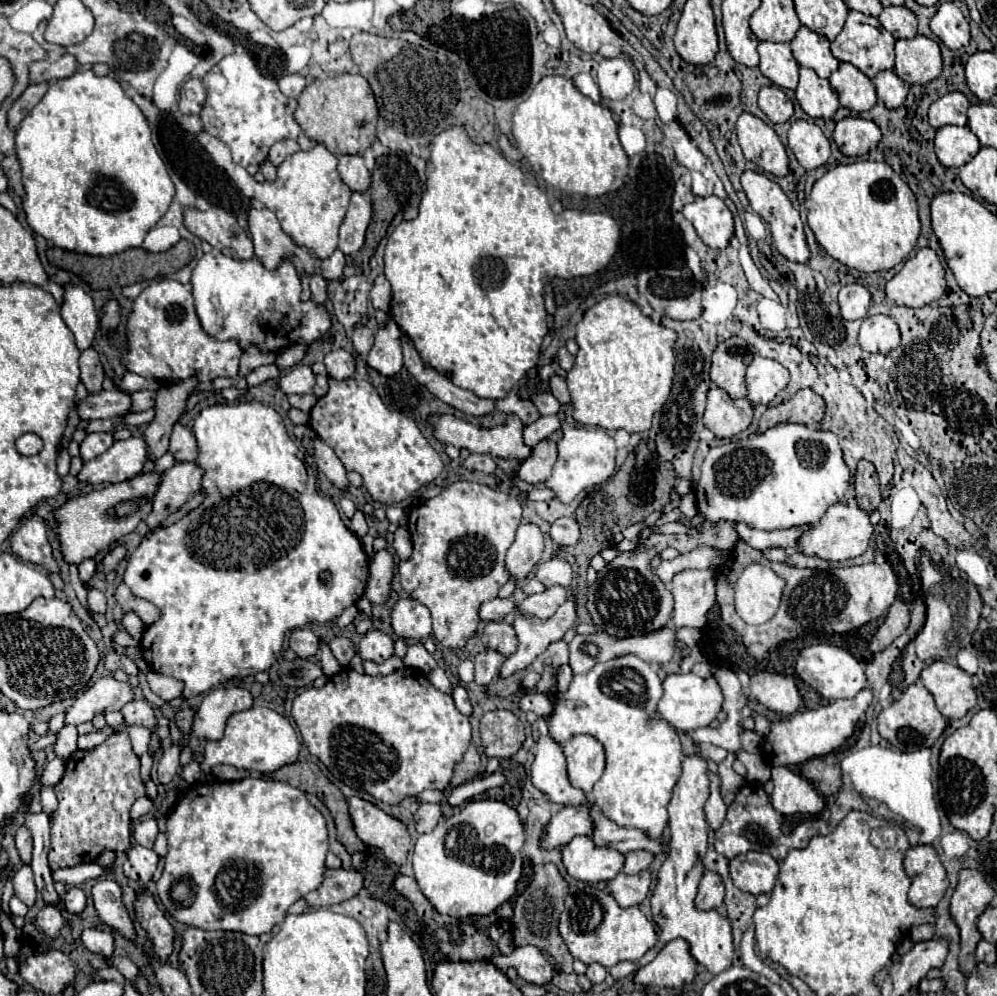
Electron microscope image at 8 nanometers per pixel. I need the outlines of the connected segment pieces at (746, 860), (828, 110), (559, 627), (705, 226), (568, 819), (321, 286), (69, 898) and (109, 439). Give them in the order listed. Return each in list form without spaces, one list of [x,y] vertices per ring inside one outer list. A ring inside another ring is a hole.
[[[749,851],[745,857],[737,855],[729,861],[729,873],[735,887],[751,895],[761,895],[773,891],[779,865],[769,853]]]
[[[799,69],[799,85],[795,89],[795,97],[803,111],[817,119],[829,119],[839,109],[839,99],[831,89],[827,79],[821,79],[813,69]]]
[[[565,607],[565,623],[549,623],[539,619],[517,617],[513,621],[513,629],[519,637],[519,649],[515,655],[509,655],[505,665],[501,667],[501,677],[509,677],[515,671],[521,671],[533,663],[537,655],[541,655],[551,643],[559,641],[565,631],[575,627],[577,607]]]
[[[697,197],[683,207],[683,215],[693,223],[703,243],[711,249],[725,249],[733,237],[733,215],[725,201],[711,197]]]
[[[581,803],[577,807],[563,807],[545,827],[545,835],[541,845],[545,849],[561,847],[569,843],[577,835],[593,835],[593,817],[589,803]]]
[[[311,277],[311,301],[323,305],[327,299],[327,283],[323,277]]]
[[[71,887],[65,895],[63,895],[65,907],[69,913],[81,913],[85,909],[85,893],[79,887]]]
[[[91,433],[79,445],[79,457],[87,463],[89,459],[105,453],[113,445],[113,433]]]

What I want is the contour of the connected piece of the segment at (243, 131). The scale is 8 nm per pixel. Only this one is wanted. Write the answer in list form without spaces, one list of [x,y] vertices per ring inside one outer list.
[[[237,51],[223,57],[205,77],[207,101],[199,117],[203,119],[205,131],[225,145],[233,153],[233,161],[241,167],[261,165],[267,159],[269,147],[281,139],[297,139],[301,127],[293,113],[297,109],[297,99],[285,97],[279,91],[275,79],[263,77],[257,69],[253,57],[247,51]]]

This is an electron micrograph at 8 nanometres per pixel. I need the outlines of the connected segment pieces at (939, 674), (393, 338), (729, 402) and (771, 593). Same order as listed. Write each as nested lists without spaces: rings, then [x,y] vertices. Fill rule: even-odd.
[[[933,661],[921,671],[921,679],[947,719],[961,719],[977,705],[973,677],[953,663]]]
[[[387,311],[387,321],[383,327],[379,327],[375,335],[375,345],[367,355],[369,367],[377,369],[381,375],[395,375],[403,367],[403,351],[401,351],[401,337],[403,331],[393,319],[393,315]]]
[[[711,385],[703,421],[705,427],[709,427],[715,433],[715,437],[729,439],[751,425],[753,405],[747,397],[731,399],[729,395],[725,395],[725,391],[721,391],[721,387]]]
[[[751,563],[743,569],[737,581],[737,613],[749,625],[767,623],[781,603],[781,591],[785,579],[781,579],[771,567],[763,563]]]

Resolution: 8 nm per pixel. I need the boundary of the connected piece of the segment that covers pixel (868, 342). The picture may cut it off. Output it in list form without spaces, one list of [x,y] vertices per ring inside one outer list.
[[[873,315],[867,317],[859,331],[859,343],[865,351],[887,353],[901,343],[901,333],[893,317]]]

